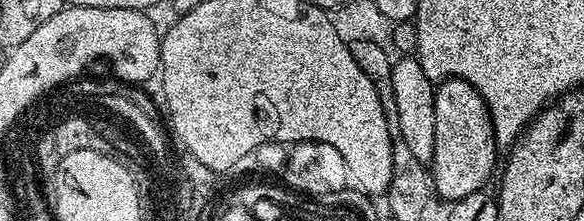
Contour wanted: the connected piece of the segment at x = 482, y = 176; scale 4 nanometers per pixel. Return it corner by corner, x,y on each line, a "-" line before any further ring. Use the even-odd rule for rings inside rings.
448,79
437,84
434,99
434,155
430,166
435,196
441,197
445,203
451,203
458,199
466,199
466,195
481,192
487,186
484,184
492,177
492,168
496,165
496,152
498,146
494,127
482,95
478,95
478,91
474,91
474,87
470,87
465,81

